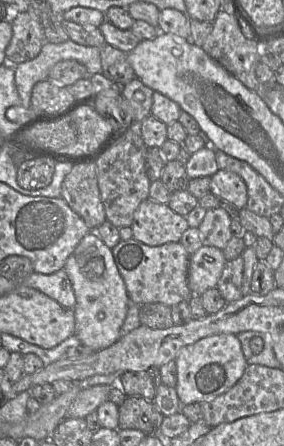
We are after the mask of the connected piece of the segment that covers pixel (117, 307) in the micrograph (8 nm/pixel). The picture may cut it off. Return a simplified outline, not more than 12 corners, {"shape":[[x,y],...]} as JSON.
{"shape":[[88,232],[63,268],[74,335],[99,351],[121,336],[130,298],[112,250]]}

